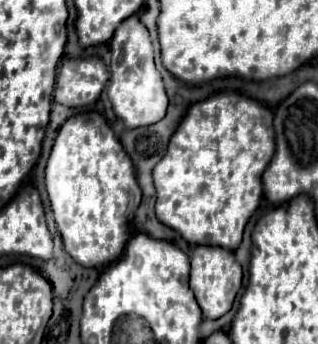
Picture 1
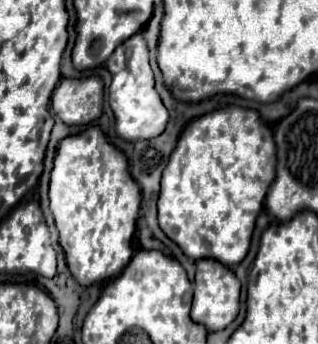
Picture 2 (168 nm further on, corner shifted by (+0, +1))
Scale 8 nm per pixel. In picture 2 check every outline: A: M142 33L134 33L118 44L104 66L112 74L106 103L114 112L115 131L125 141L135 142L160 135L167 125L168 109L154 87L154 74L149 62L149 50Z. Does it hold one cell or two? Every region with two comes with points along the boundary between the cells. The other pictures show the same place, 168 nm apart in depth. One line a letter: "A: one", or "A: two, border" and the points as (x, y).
A: one

